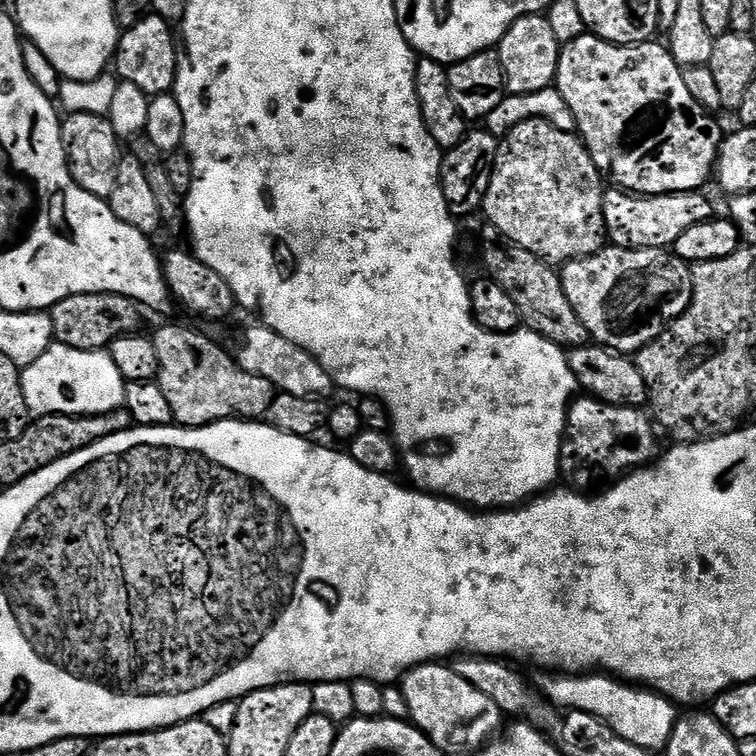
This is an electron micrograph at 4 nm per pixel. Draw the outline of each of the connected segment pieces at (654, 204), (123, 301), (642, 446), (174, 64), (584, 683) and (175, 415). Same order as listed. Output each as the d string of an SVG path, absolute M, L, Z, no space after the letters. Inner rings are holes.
M609 187L604 193L604 221L608 239L617 248L671 249L691 224L713 219L712 204L703 191L667 192L657 196L637 196L622 188Z
M74 294L70 298L62 298L50 310L53 320L53 334L59 343L77 348L98 352L107 349L119 336L130 336L141 331L141 305L128 296L118 294Z
M577 395L568 406L568 427L560 445L560 476L568 479L569 485L584 490L587 484L596 484L599 480L615 482L657 459L657 429L649 413L645 412L636 406L627 408L603 404L595 396Z
M149 14L143 16L134 26L123 29L120 43L114 57L114 72L120 80L134 82L138 90L148 97L162 96L171 93L176 86L176 71L180 61L178 36L173 25L161 16Z
M552 674L549 676L552 677L545 682L544 688L542 687L543 695L561 709L592 712L596 716L601 716L616 732L620 732L622 738L626 738L626 742L634 742L638 746L653 750L667 749L668 739L678 719L677 705L668 697L661 696L659 692L649 690L647 687L613 678L608 674Z
M164 324L151 333L158 350L162 394L170 402L173 421L186 428L205 428L219 420L259 421L267 417L278 389L266 378L242 370L239 359L204 332L184 324Z

